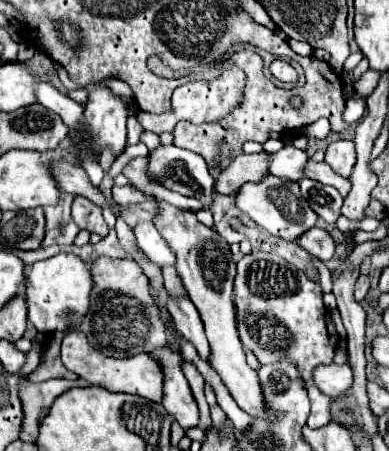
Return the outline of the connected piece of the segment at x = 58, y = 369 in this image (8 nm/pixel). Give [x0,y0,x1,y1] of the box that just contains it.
[30,331,78,383]

